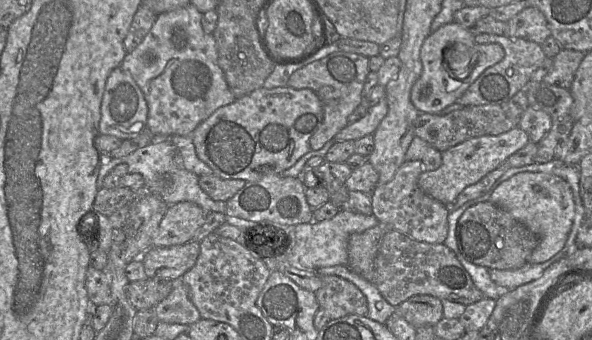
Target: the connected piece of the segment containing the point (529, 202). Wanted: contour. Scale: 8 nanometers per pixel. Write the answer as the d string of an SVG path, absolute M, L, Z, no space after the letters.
M522 172L497 185L490 197L493 204L539 237L539 244L529 258L530 263L544 263L563 249L575 215L573 193L564 179L548 173Z

